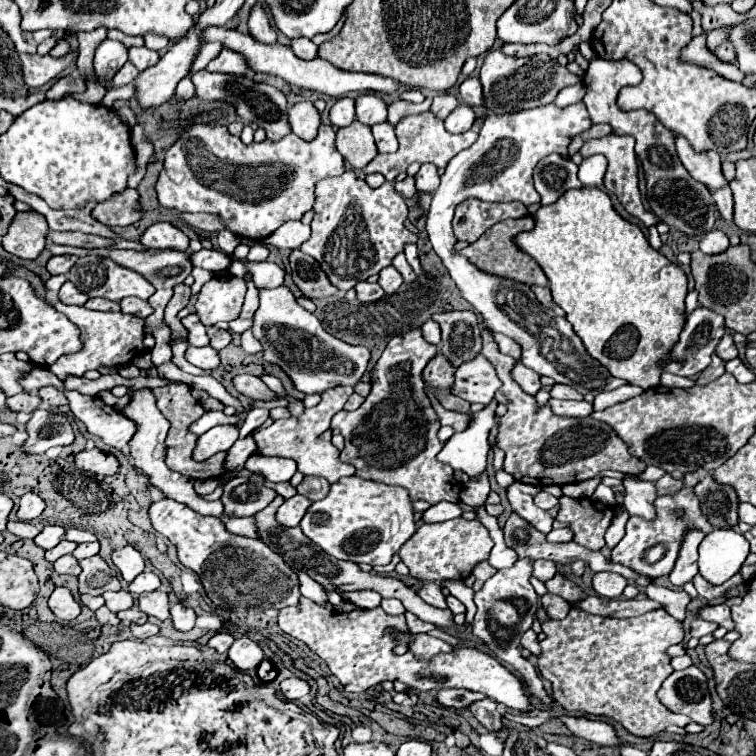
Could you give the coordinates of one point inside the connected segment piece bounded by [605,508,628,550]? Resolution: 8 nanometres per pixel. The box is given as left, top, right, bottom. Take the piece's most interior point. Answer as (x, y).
(616, 530)

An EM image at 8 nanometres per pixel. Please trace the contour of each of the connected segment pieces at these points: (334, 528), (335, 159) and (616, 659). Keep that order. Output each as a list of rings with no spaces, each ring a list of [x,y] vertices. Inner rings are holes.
[[[352,476],[332,484],[330,494],[308,508],[300,528],[326,554],[338,560],[376,566],[390,562],[390,558],[416,532],[416,522],[412,502],[404,488]]]
[[[176,120],[170,124],[180,134],[166,150],[164,168],[154,186],[158,202],[178,212],[216,214],[226,230],[240,238],[264,240],[284,222],[300,220],[314,204],[316,182],[344,174],[344,158],[334,146],[332,126],[322,124],[310,142],[288,134],[280,142],[244,144],[220,124],[194,120]]]
[[[570,610],[570,614],[564,620],[544,622],[542,632],[546,638],[540,640],[538,670],[542,678],[552,680],[552,696],[566,710],[582,710],[592,716],[612,718],[620,722],[634,736],[652,736],[656,732],[662,732],[670,724],[686,726],[688,722],[692,722],[684,714],[670,712],[656,698],[658,684],[662,684],[674,672],[670,666],[670,658],[666,656],[666,648],[682,642],[684,638],[684,630],[680,628],[680,622],[672,618],[668,612],[656,610],[636,618],[616,620],[616,618],[592,616],[580,610]]]

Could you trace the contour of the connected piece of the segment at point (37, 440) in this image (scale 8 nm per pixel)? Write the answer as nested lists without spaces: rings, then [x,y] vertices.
[[[42,408],[32,412],[26,432],[28,440],[22,446],[26,454],[44,454],[52,446],[68,446],[74,440],[72,424],[66,420],[66,416]]]

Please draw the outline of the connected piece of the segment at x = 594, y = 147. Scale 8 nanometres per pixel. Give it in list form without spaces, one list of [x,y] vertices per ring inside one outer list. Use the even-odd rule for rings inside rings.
[[[608,134],[604,138],[598,140],[588,140],[582,148],[580,148],[582,156],[592,156],[592,154],[604,154],[608,158],[608,170],[604,176],[604,186],[618,196],[618,200],[622,202],[622,206],[636,216],[638,220],[644,222],[644,226],[652,226],[658,222],[658,218],[644,208],[642,198],[640,198],[640,190],[638,190],[638,164],[636,164],[636,154],[634,154],[634,138],[632,136],[616,136],[616,134]]]

